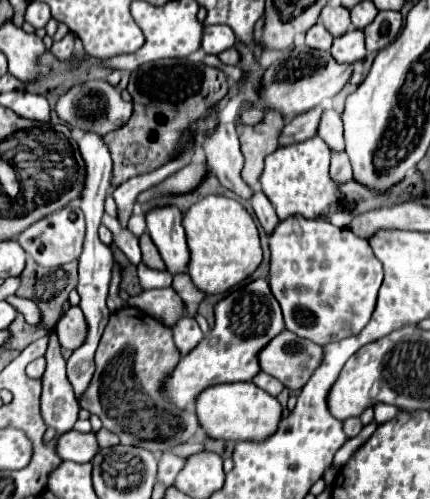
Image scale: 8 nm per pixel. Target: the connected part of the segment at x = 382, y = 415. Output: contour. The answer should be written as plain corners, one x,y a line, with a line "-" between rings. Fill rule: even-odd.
379,404
379,408
375,408
375,422
377,422
377,426
381,426
381,424
385,424
385,422
397,418
397,414
399,414
397,408
391,408
391,406
385,406
385,404

